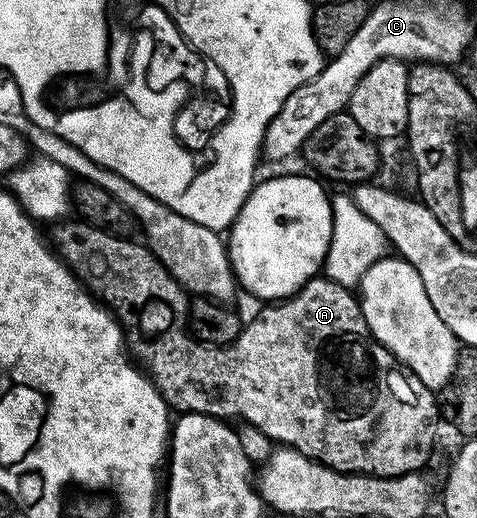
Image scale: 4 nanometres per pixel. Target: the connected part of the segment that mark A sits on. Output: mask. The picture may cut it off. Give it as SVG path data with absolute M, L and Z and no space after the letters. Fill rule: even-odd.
M66 218L66 219L64 219L64 220L62 220L62 221L60 221L60 222L57 222L57 223L54 223L54 224L53 224L53 225L52 225L52 228L53 228L53 240L52 240L52 236L51 236L51 244L52 244L52 247L53 247L53 248L54 248L54 249L55 249L55 251L56 251L56 253L57 253L57 255L58 255L58 256L60 256L60 257L61 257L61 259L62 259L62 260L64 260L64 262L65 262L65 264L66 264L66 266L68 266L68 268L69 268L69 269L71 269L71 270L72 270L72 272L73 272L73 274L74 274L74 276L76 276L76 277L77 277L77 279L78 279L78 280L80 280L80 281L81 281L81 283L82 283L82 285L84 285L84 287L86 287L86 288L88 288L88 289L89 289L89 291L90 291L90 293L91 293L91 295L92 295L92 297L93 297L93 299L94 299L94 300L96 300L96 301L98 301L98 302L104 302L104 303L105 303L105 304L106 304L106 305L107 305L107 307L108 307L108 309L109 309L109 311L110 311L110 312L112 312L112 313L113 313L113 315L114 315L114 317L115 317L115 319L116 319L116 321L117 321L117 323L118 323L118 324L120 324L120 326L121 326L121 331L122 331L122 333L123 333L123 335L124 335L124 338L125 338L125 342L126 342L126 345L127 345L127 351L128 351L128 353L129 353L129 355L130 355L130 357L132 357L132 359L133 359L133 360L134 360L134 361L136 361L136 363L137 363L137 364L138 364L138 365L140 365L140 367L141 367L141 368L142 368L142 369L144 369L144 371L145 371L145 372L146 372L146 373L149 373L149 374L153 374L153 371L155 371L155 370L156 370L156 368L157 368L157 376L156 376L156 375L155 375L155 383L156 383L156 386L157 386L157 388L158 388L158 389L159 389L159 390L160 390L160 394L161 394L161 396L162 396L162 398L164 398L164 400L165 400L165 402L166 402L166 404L168 404L168 405L169 405L169 407L170 407L170 409L171 409L171 410L172 410L172 411L175 411L175 412L176 412L176 413L179 413L179 414L184 414L184 413L186 413L186 412L197 412L197 413L203 413L203 414L205 414L205 415L207 415L207 416L213 416L213 417L215 417L215 418L217 418L217 419L222 419L222 420L224 420L224 421L226 421L226 422L233 422L233 419L236 419L236 420L235 420L235 421L237 421L237 422L240 422L240 423L242 423L242 424L250 424L250 425L251 425L251 426L255 426L255 427L257 427L257 428L258 428L258 429L259 429L259 431L262 431L262 432L263 432L263 434L265 434L265 435L266 435L266 436L267 436L267 438L268 438L268 439L269 439L269 440L271 440L271 441L272 441L272 442L276 442L276 443L277 443L277 444L278 444L278 445L281 445L281 446L284 446L284 447L287 447L287 448L294 448L294 449L295 449L295 450L299 450L299 451L300 451L300 452L302 452L302 453L303 453L303 454L304 454L304 456L309 456L309 457L311 457L311 459L312 459L312 460L318 460L318 462L319 462L319 463L320 463L320 464L325 464L325 465L326 465L326 466L327 466L327 467L328 467L328 468L334 468L334 469L335 469L335 470L339 470L339 471L340 471L340 472L358 472L358 473L359 473L359 475L360 475L360 476L406 476L406 474L407 474L407 473L408 473L408 472L421 472L421 471L422 471L422 469L424 469L424 467L423 467L423 466L424 466L424 464L425 464L425 463L427 463L427 462L428 462L428 460L429 460L429 455L431 455L431 454L432 454L432 452L433 452L433 443L435 443L435 442L436 442L436 440L437 440L437 420L438 420L438 421L439 421L439 400L438 400L438 397L437 397L437 396L436 396L436 395L435 395L435 392L434 392L434 389L431 389L431 388L428 388L428 387L427 387L427 386L423 386L423 382L419 382L419 378L418 378L418 377L417 377L417 376L414 376L414 375L410 375L410 373L409 373L409 372L408 372L408 371L406 371L406 369L405 369L405 368L404 368L404 367L401 367L401 366L398 366L398 364L399 364L399 362L398 362L398 361L397 361L397 360L396 360L396 359L395 359L395 357L394 357L394 356L393 356L393 355L391 355L391 353L389 353L389 352L388 352L388 350L387 350L387 349L386 349L386 348L385 348L385 347L384 347L384 346L383 346L383 345L381 345L381 344L380 344L380 343L379 343L379 341L377 341L377 340L376 340L376 338L374 338L374 337L373 337L373 335L372 335L372 334L371 334L371 330L370 330L370 329L369 329L369 327L368 327L368 326L367 326L367 322L366 322L366 321L365 321L365 319L364 319L364 318L363 318L363 314L362 314L362 313L361 313L361 302L360 302L360 299L358 299L358 297L357 297L357 296L356 296L356 295L354 295L354 293L353 293L353 292L352 292L352 291L350 291L350 289L347 289L347 288L345 288L345 287L344 287L344 286L342 286L342 285L341 285L341 284L340 284L340 283L339 283L339 282L335 282L335 281L334 281L334 280L330 280L330 279L329 279L329 277L328 277L328 276L326 276L326 275L324 275L324 274L318 274L318 275L316 275L316 276L314 276L314 277L313 277L313 279L312 279L312 280L309 280L309 281L308 281L308 282L307 282L307 283L305 283L305 284L304 284L304 286L302 286L302 287L301 287L301 288L300 288L300 290L298 290L298 291L297 291L297 292L296 292L296 293L295 293L295 294L294 294L294 296L288 296L288 297L287 297L287 298L286 298L286 300L279 300L279 301L276 301L276 302L269 302L269 303L266 303L266 304L265 304L265 305L264 305L264 307L262 307L262 308L265 308L265 309L263 309L263 310L262 310L262 312L261 312L261 313L259 313L259 314L258 314L258 316L257 316L257 317L255 317L255 318L254 318L254 320L253 320L253 321L251 321L251 322L250 322L250 324L249 324L249 321L248 321L248 323L246 323L246 324L245 324L245 325L244 325L244 327L242 327L242 329L241 329L241 333L239 333L239 334L238 334L238 338L237 338L237 340L236 340L236 341L234 341L234 342L233 342L233 343L231 343L231 344L228 344L228 345L226 345L226 346L225 346L225 347L222 347L222 348L216 348L216 347L209 347L209 346L207 346L207 345L205 345L205 344L203 344L203 343L200 343L200 342L199 342L199 341L198 341L198 340L196 340L196 339L195 339L195 337L193 337L193 336L192 336L192 335L191 335L191 334L190 334L190 332L189 332L189 330L188 330L188 329L187 329L187 326L186 326L186 323L185 323L185 322L184 322L184 321L183 321L183 320L182 320L182 319L181 319L181 321L180 321L180 320L179 320L179 319L177 319L177 314L181 314L181 316L183 316L183 315L186 315L186 314L187 314L187 313L188 313L188 305L189 305L189 296L188 296L188 293L187 293L187 292L186 292L186 291L185 291L185 289L183 289L183 287L182 287L182 285L180 285L180 283L178 283L178 281L176 281L176 279L174 279L174 277L173 277L173 276L172 276L172 275L171 275L171 274L170 274L170 273L169 273L169 272L168 272L168 270L167 270L167 269L166 269L166 267L164 267L164 265L162 265L162 264L161 264L161 263L160 263L160 261L158 261L158 260L157 260L157 256L156 256L156 254L154 254L154 253L153 253L153 252L152 252L152 250L151 250L151 249L150 249L150 248L149 248L149 247L148 247L148 246L146 246L146 245L145 245L145 244L144 244L144 243L141 243L141 242L140 242L140 244L136 244L136 242L135 242L135 241L133 241L133 238L126 238L126 237L123 237L123 236L116 236L116 235L115 235L115 234L114 234L114 233L109 233L109 232L104 232L104 230L103 230L103 229L99 229L99 228L97 228L97 227L96 227L96 226L95 226L95 225L93 225L93 224L91 224L91 223L86 223L86 222L85 222L85 220L83 220L83 219L81 219L81 218ZM392 372L393 372L393 392L392 392L392 390L391 390L391 389L389 389L389 375L391 375L391 374L392 374Z

